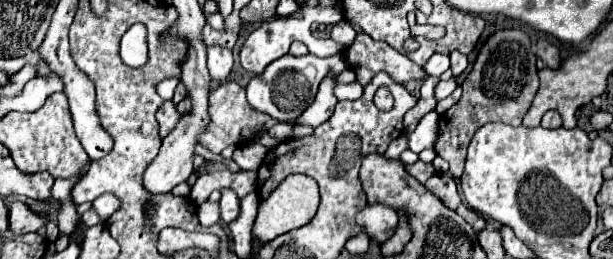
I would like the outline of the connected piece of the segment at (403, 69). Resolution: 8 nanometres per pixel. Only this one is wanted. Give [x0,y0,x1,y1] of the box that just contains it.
[343,32,425,86]

